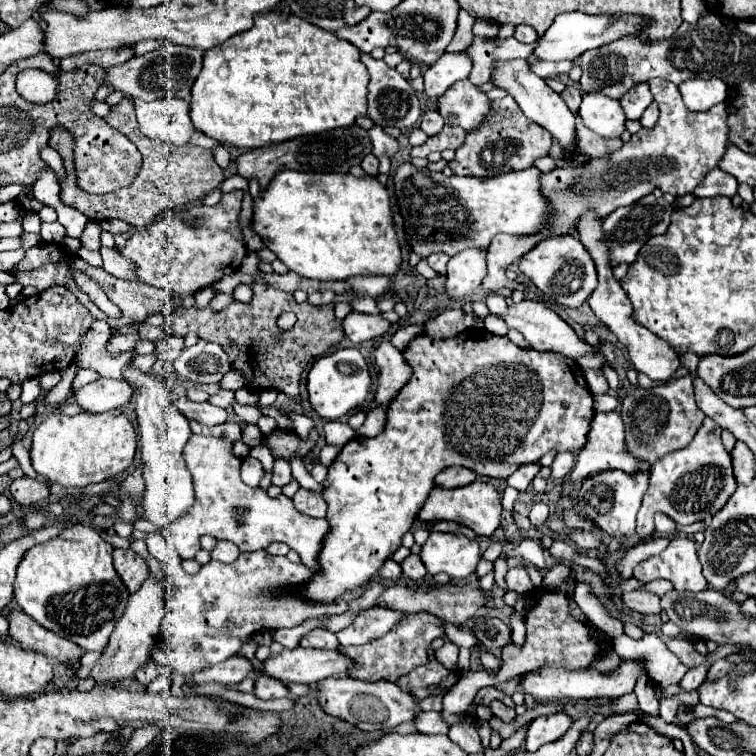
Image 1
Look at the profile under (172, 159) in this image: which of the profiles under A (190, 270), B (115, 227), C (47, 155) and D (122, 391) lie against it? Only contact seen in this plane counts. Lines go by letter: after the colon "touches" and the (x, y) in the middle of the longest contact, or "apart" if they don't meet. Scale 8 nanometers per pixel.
A: touches (144, 226)
B: touches (119, 220)
C: touches (61, 160)
D: apart

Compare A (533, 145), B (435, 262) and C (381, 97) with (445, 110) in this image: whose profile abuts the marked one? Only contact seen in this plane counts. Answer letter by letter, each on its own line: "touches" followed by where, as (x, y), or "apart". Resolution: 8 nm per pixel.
A: touches (483, 119)
B: apart
C: apart

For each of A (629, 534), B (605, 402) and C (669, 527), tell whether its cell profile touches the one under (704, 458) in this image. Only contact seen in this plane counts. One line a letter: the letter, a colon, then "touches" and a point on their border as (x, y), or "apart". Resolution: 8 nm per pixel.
A: touches (639, 508)
B: apart
C: touches (665, 514)

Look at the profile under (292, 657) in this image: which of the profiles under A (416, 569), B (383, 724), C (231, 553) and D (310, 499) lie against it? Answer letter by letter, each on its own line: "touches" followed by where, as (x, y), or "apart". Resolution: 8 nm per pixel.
A: apart
B: touches (331, 676)
C: apart
D: apart

